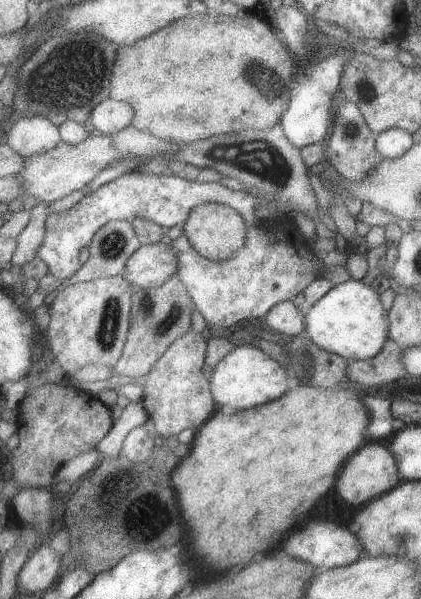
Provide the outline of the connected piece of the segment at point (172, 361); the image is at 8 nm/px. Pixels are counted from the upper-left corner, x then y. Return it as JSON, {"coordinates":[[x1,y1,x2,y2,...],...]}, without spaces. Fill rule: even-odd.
{"coordinates":[[192,330,185,335,178,337,168,350,155,362,146,378,141,380,144,384,145,394,141,400,149,418,155,424,161,440,169,436,179,435,184,429,197,430,218,410,218,406,211,393,211,380,202,371,204,358,206,358,207,341,201,333]]}

